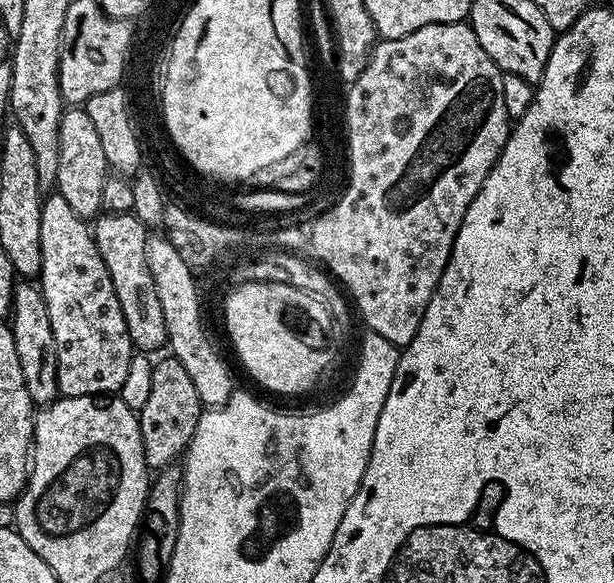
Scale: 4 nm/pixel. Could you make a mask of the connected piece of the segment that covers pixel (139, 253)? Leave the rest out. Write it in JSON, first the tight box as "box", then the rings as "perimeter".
{"box":[92,212,168,355],"perimeter":[[[103,212],[93,222],[92,232],[96,247],[104,259],[104,267],[108,267],[116,299],[120,299],[120,311],[124,311],[130,344],[135,350],[147,355],[153,354],[153,349],[158,349],[161,345],[163,348],[168,338],[164,327],[164,310],[160,308],[160,295],[156,295],[156,283],[148,271],[148,228],[133,212]]]}

